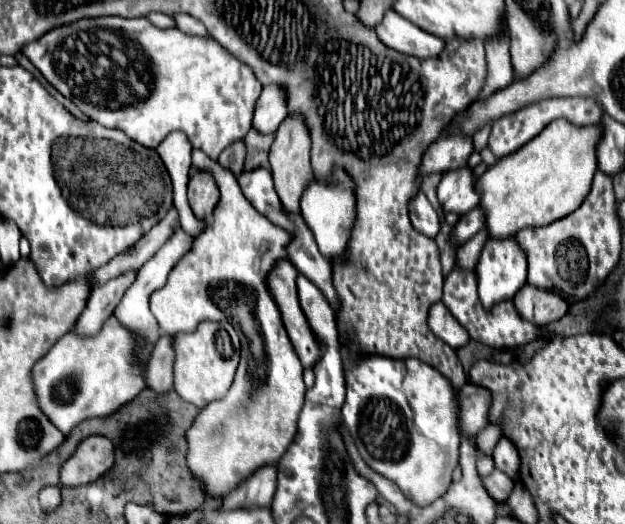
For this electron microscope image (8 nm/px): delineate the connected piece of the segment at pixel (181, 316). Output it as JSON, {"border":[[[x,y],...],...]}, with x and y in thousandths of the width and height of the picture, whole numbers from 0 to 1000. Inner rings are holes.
{"border":[[[310,286],[307,313],[317,324],[336,324],[336,332],[342,336],[352,359],[355,378],[342,397],[342,420],[317,454],[310,454],[310,469],[269,523],[266,546],[259,546],[256,553],[250,553],[246,565],[240,565],[240,592],[253,611],[259,634],[272,641],[285,634],[310,634],[323,611],[352,615],[355,599],[381,630],[387,672],[384,672],[384,698],[378,706],[374,733],[368,737],[365,752],[355,763],[342,763],[330,779],[323,779],[310,798],[307,813],[298,821],[298,844],[301,844],[298,885],[304,901],[314,912],[320,912],[333,950],[358,954],[390,912],[397,912],[419,889],[442,885],[451,874],[451,866],[461,859],[474,828],[474,805],[486,771],[490,737],[483,725],[486,702],[461,649],[461,637],[448,611],[448,595],[438,573],[432,569],[432,557],[422,538],[438,500],[445,492],[461,489],[458,466],[464,462],[464,447],[458,447],[451,435],[438,431],[419,408],[413,408],[413,401],[387,370],[378,336],[368,332],[349,305],[330,302],[323,286]]]}

